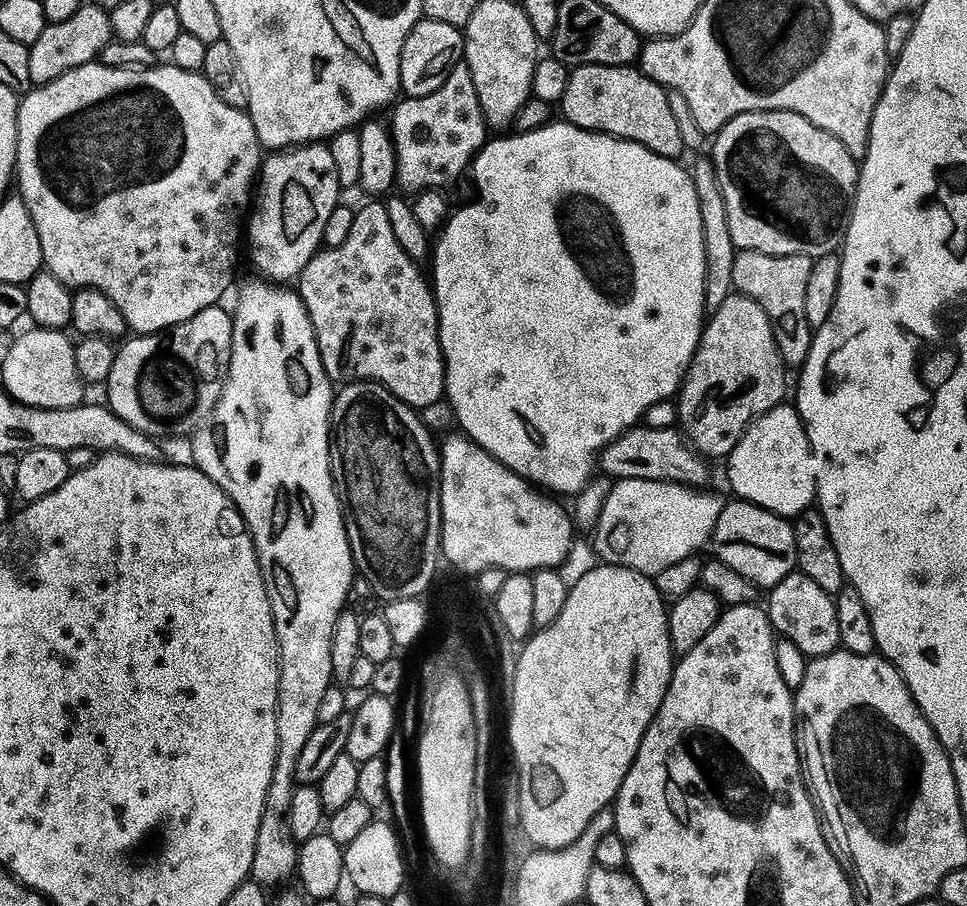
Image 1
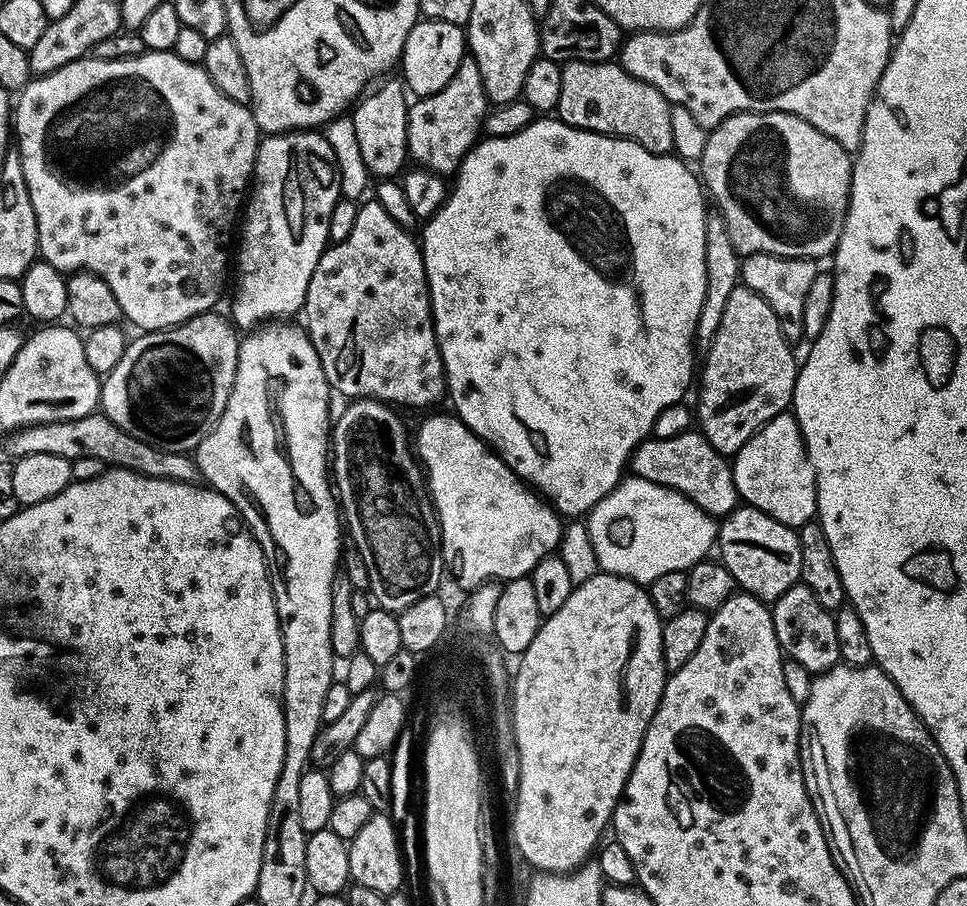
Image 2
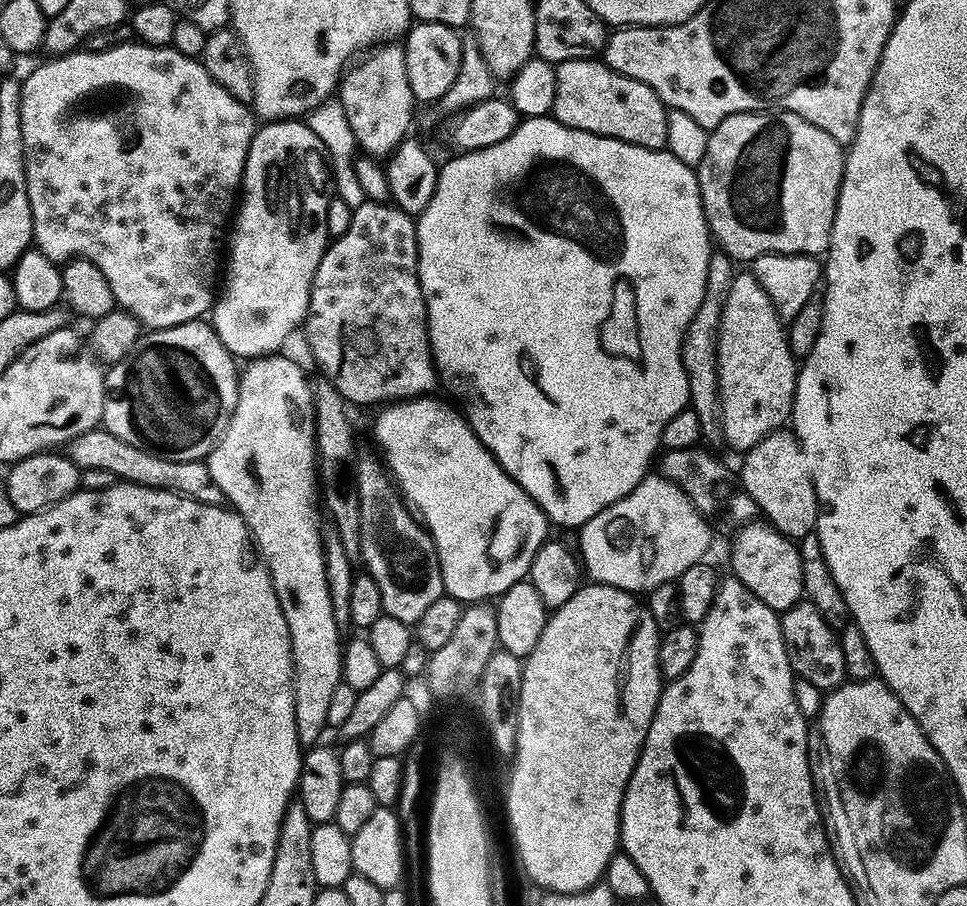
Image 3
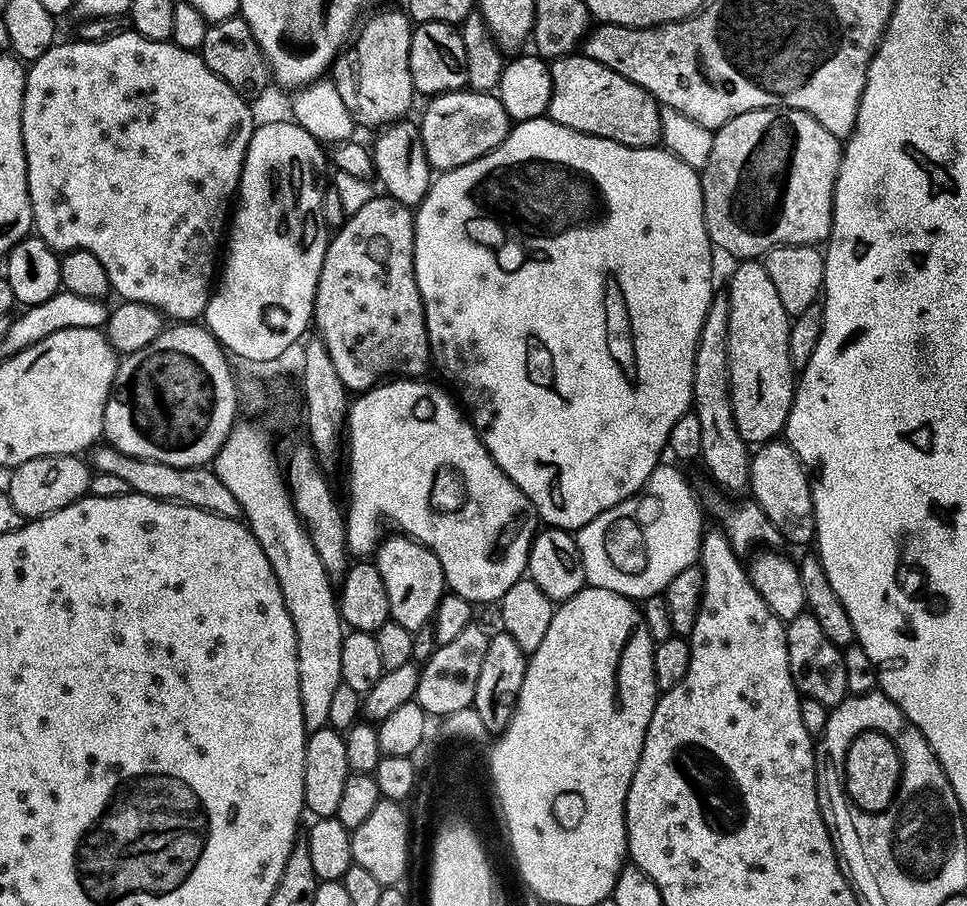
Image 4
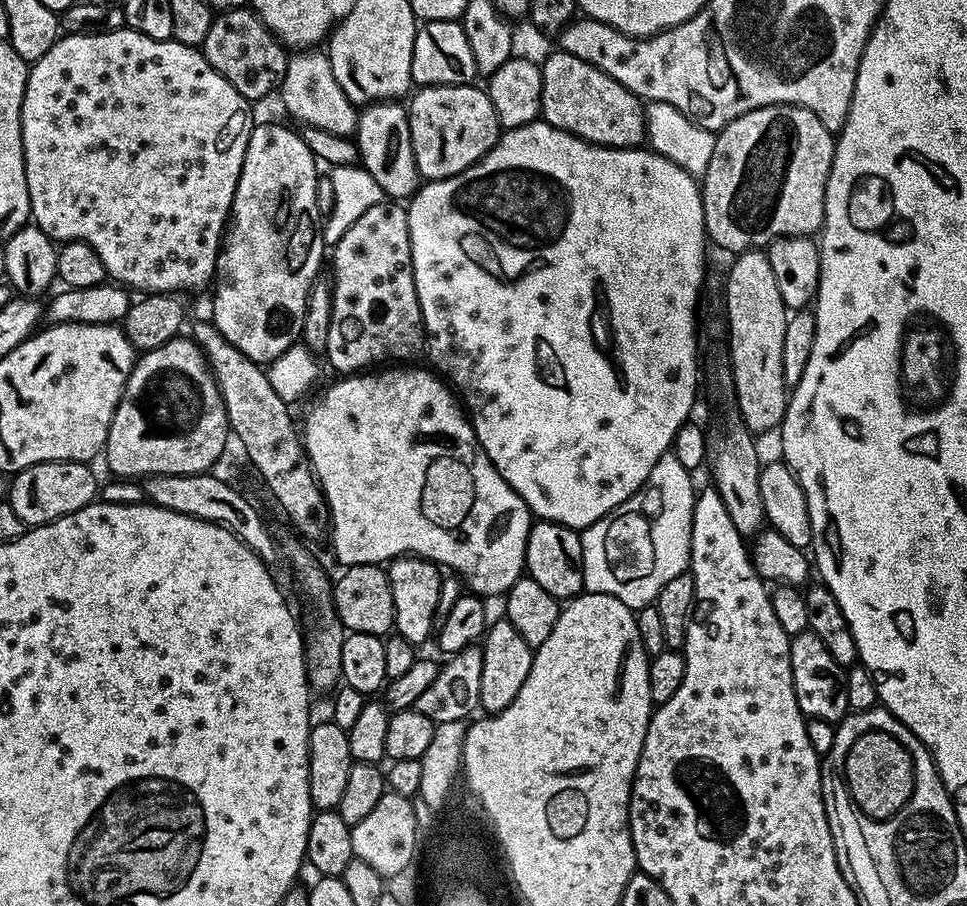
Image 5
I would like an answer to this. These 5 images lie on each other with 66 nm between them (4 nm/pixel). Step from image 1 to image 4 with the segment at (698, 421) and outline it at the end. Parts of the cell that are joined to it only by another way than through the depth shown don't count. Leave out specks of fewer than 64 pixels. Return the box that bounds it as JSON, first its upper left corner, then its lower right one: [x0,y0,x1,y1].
[726,258,794,446]

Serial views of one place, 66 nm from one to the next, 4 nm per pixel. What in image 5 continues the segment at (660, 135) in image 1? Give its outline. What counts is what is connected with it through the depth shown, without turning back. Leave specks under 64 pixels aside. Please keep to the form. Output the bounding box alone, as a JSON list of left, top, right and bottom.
[540,50,646,148]

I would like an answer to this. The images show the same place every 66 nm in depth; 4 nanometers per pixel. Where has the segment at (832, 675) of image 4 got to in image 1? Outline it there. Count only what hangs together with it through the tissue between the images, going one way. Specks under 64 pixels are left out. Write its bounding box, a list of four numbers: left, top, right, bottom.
[766,570,840,657]

